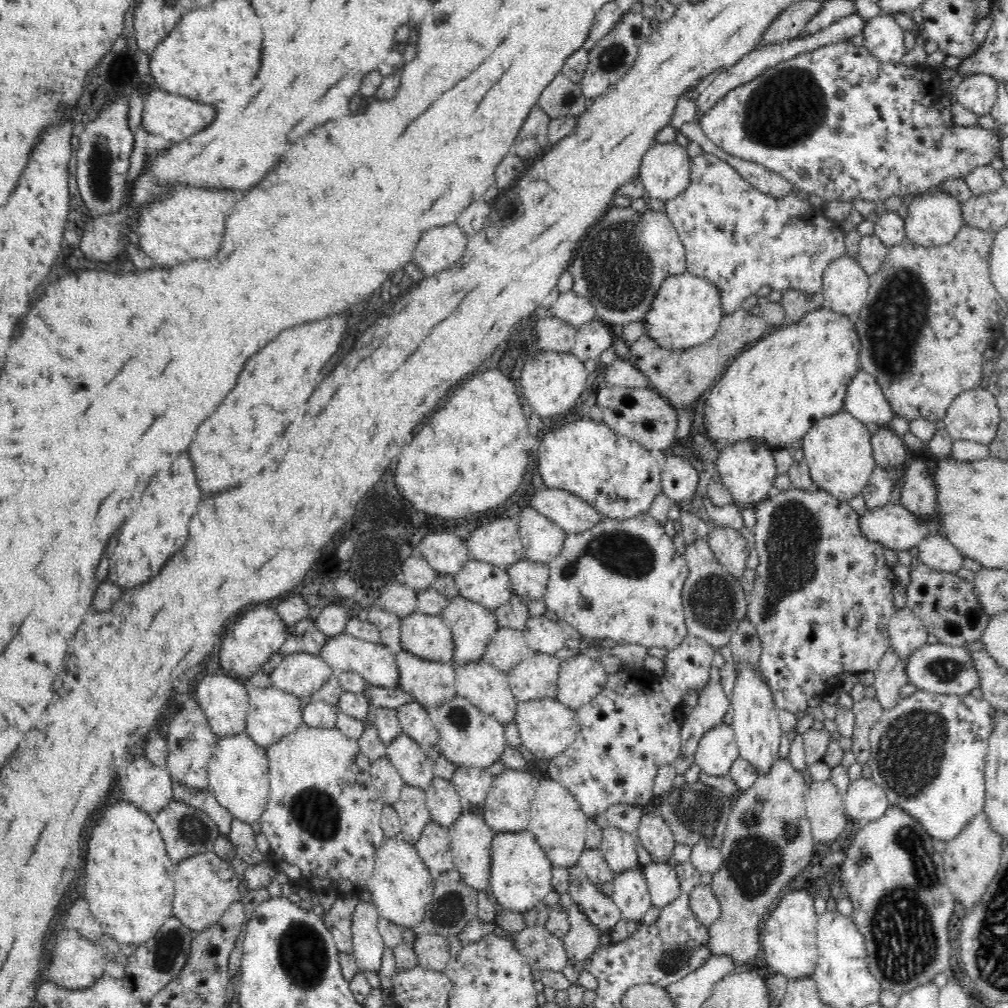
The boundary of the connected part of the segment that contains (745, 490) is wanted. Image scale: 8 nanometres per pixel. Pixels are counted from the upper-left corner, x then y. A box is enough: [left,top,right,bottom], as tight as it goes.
[715,441,780,506]

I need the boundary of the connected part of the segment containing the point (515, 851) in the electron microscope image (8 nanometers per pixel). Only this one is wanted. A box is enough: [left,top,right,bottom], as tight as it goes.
[490,830,554,913]

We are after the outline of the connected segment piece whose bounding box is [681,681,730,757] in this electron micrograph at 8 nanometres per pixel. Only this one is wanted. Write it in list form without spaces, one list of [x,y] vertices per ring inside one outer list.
[[[707,682],[698,692],[698,704],[683,720],[682,727],[682,754],[686,757],[695,754],[699,740],[706,731],[712,730],[723,722],[728,712],[729,699],[726,697],[720,682]]]

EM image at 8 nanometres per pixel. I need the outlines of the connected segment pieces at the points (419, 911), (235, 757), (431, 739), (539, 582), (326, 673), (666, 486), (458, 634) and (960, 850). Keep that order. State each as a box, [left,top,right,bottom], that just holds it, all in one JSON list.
[[366,837,434,929],[208,732,270,824],[397,700,439,749],[506,558,549,599],[270,652,334,699],[660,455,698,502],[440,595,499,664],[942,812,1002,909]]

